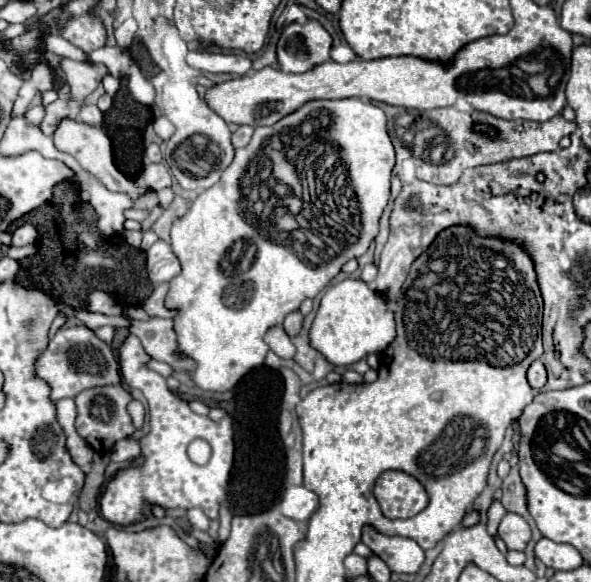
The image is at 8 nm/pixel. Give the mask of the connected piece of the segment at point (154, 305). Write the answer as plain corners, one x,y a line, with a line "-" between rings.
160,284
156,286
156,290
152,292
152,296
142,304
142,308
146,310
148,316
160,316
160,318
176,318
176,310
170,310
164,306
164,296
168,294
168,284

